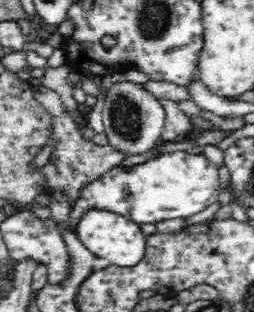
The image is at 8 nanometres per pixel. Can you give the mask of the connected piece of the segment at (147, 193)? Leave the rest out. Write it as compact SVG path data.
M176 151L148 160L129 170L120 165L110 169L102 179L88 183L80 191L80 199L70 209L72 232L79 217L92 208L123 215L137 224L153 223L163 219L186 219L200 213L218 199L220 173L218 166L205 155Z

